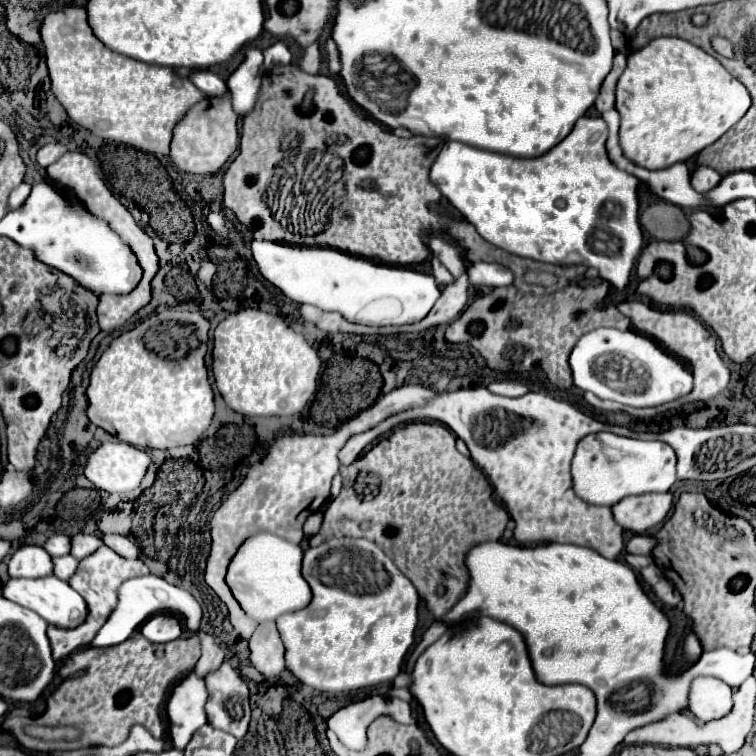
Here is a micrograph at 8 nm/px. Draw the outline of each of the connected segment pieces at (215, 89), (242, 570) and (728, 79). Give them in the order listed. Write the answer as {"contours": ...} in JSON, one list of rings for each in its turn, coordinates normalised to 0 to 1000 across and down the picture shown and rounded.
{"contours":[[[[259,93],[254,101],[254,108],[275,127],[275,130],[299,130],[302,114],[296,106],[291,106],[283,95],[265,95]]],[[[344,704],[328,712],[320,725],[315,725],[299,759],[299,770],[320,802],[320,807],[341,820],[365,820],[370,812],[399,807],[413,794],[413,780],[399,765],[399,725],[354,704]]],[[[868,50],[857,61],[831,71],[831,87],[815,114],[815,146],[820,151],[820,193],[844,220],[881,222],[907,212],[947,188],[992,143],[992,124],[944,74],[902,50]]]]}

